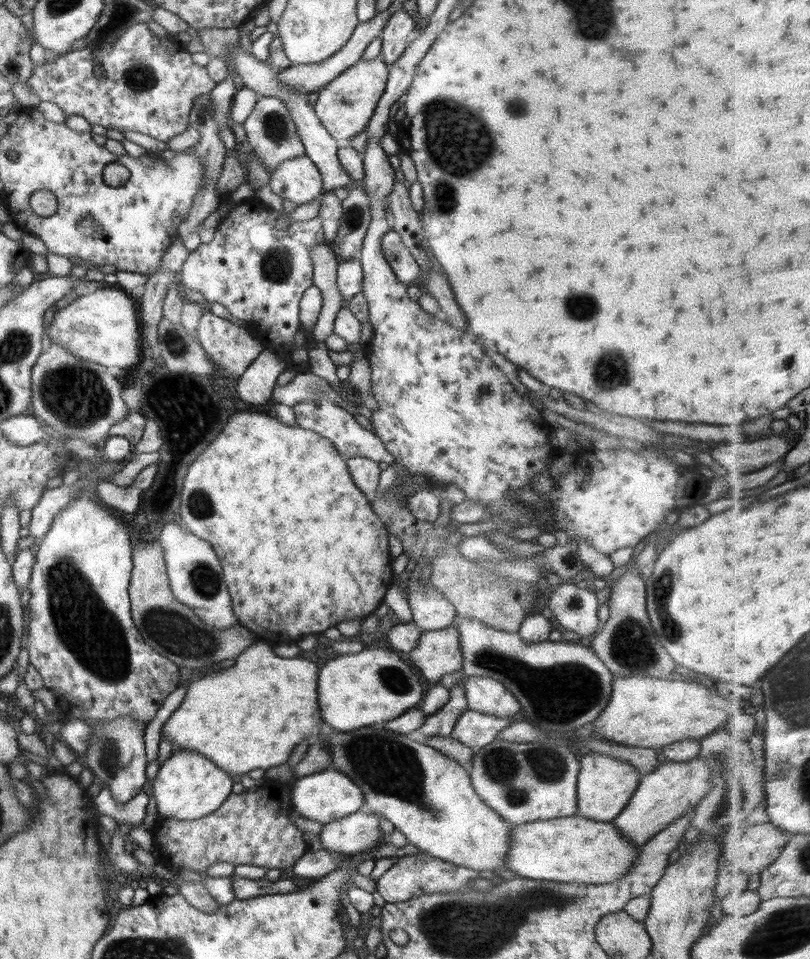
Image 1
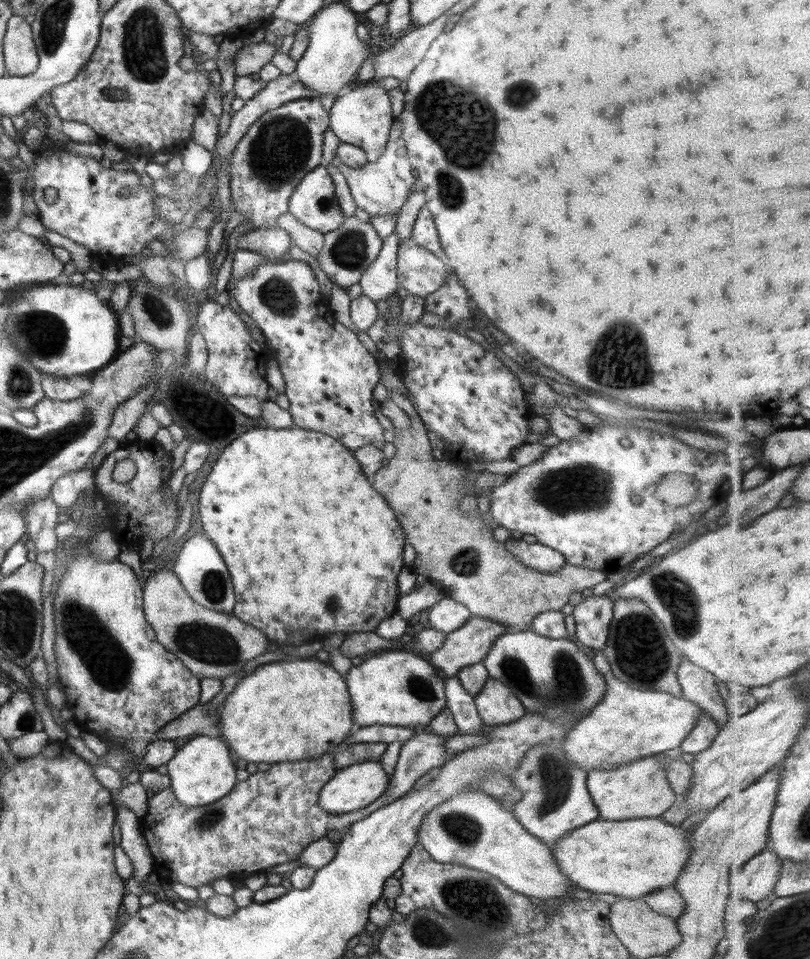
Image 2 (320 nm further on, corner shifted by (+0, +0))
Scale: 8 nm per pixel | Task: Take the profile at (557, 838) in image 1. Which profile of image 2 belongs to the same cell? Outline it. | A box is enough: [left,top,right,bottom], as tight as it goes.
[551,818,692,899]

